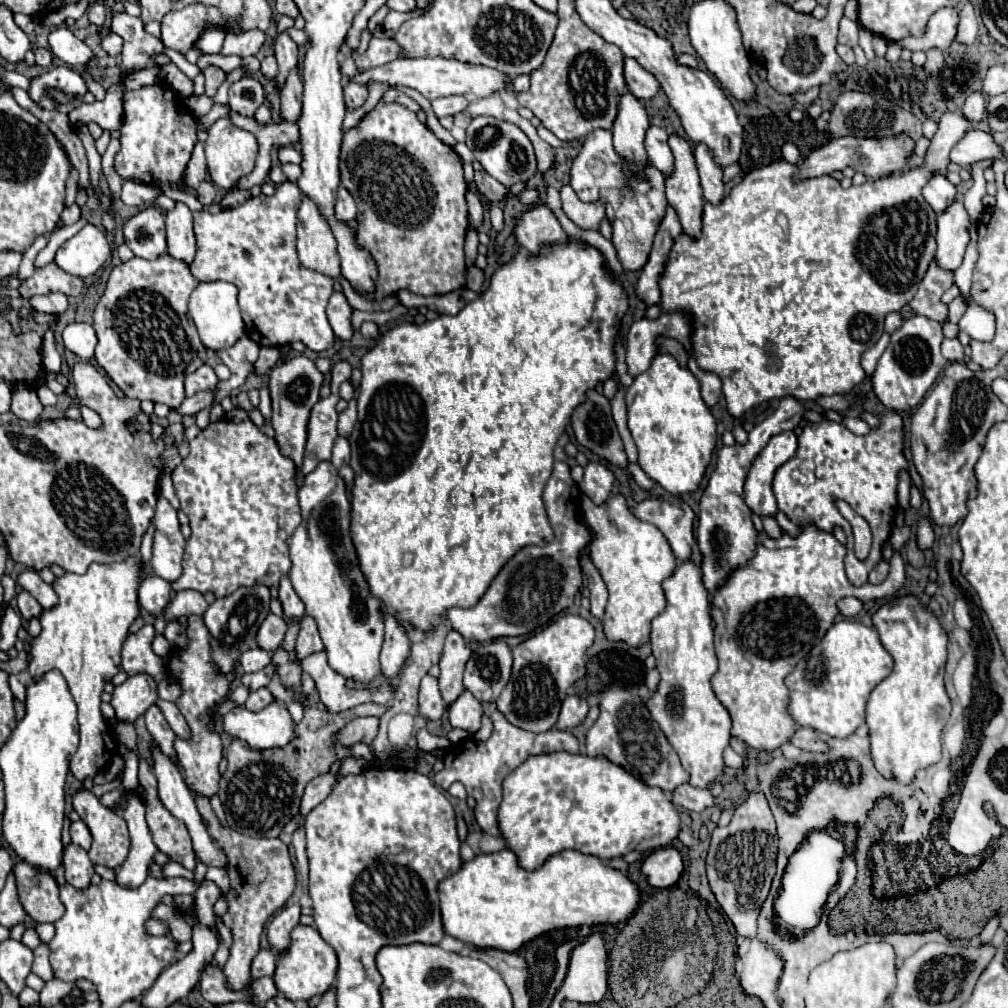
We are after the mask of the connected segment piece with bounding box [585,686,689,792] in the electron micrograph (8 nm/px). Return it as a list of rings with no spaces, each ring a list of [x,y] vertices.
[[[609,686],[601,696],[601,714],[593,728],[587,732],[587,756],[605,756],[607,760],[623,766],[629,774],[643,780],[647,786],[661,788],[663,792],[673,792],[677,786],[689,780],[689,774],[681,768],[679,756],[667,742],[667,738],[659,734],[659,726],[651,720],[649,710],[639,698],[633,698],[627,688]]]

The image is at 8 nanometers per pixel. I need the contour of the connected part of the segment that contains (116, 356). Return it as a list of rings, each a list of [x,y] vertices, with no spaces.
[[[167,252],[155,260],[131,258],[111,270],[105,292],[93,312],[93,328],[99,338],[95,360],[127,398],[161,402],[169,408],[177,408],[185,400],[185,376],[207,362],[207,350],[199,340],[195,324],[187,316],[187,302],[197,284],[199,282],[189,272],[189,266],[177,258],[171,258]]]

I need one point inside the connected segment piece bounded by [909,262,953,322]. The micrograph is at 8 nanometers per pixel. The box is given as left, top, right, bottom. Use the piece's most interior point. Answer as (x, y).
(927, 302)

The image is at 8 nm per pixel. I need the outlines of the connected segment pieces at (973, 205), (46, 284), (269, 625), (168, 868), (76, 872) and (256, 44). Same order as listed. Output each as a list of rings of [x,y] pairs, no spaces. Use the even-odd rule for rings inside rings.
[[[975,162],[975,166],[971,166],[971,174],[973,174],[973,186],[967,190],[965,198],[963,198],[963,204],[965,204],[965,210],[971,218],[971,222],[975,224],[983,212],[983,202],[981,198],[985,196],[985,178],[983,178],[983,170],[987,166],[991,166],[993,162]]]
[[[53,262],[41,270],[35,270],[35,274],[27,282],[23,282],[19,288],[25,300],[37,294],[47,294],[47,292],[63,292],[67,296],[79,296],[81,290],[83,290],[83,280],[63,272]]]
[[[269,614],[257,632],[257,646],[267,652],[275,652],[281,646],[285,632],[287,632],[285,618]]]
[[[167,862],[167,864],[161,866],[161,870],[163,870],[163,874],[165,874],[167,878],[171,878],[171,876],[183,876],[183,878],[191,878],[191,880],[193,880],[193,872],[185,870],[185,868],[183,868],[181,864],[177,864],[177,862]]]
[[[69,844],[63,854],[63,866],[65,866],[65,880],[77,890],[85,890],[91,884],[93,878],[93,864],[87,856],[87,852],[75,844]]]
[[[249,30],[249,32],[243,32],[237,36],[237,42],[229,42],[229,32],[227,32],[227,40],[223,44],[223,50],[221,54],[223,56],[253,56],[259,52],[259,48],[263,46],[265,42],[265,34],[259,32],[259,30]]]

